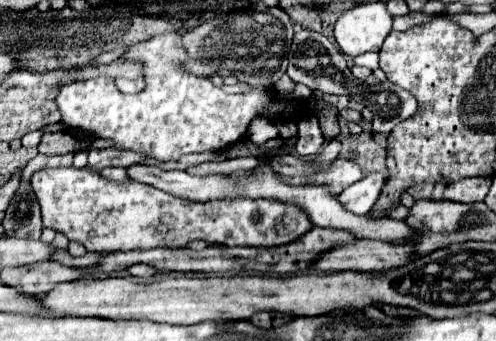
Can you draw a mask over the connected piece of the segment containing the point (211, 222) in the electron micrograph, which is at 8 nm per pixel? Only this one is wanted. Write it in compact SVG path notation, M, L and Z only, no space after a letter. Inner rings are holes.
M58 167L58 169L40 169L32 175L32 189L38 197L42 207L42 221L44 227L54 231L62 231L70 241L82 243L88 251L130 251L130 249L154 249L154 247L182 247L194 239L204 239L210 245L248 245L248 247L272 247L284 245L306 231L312 229L306 213L290 207L286 203L274 199L220 199L220 201L206 201L206 203L192 203L180 197L172 197L156 187L148 187L144 183L126 181L126 183L110 183L104 181L98 173L88 169L76 167ZM264 209L258 221L252 219L254 211Z

